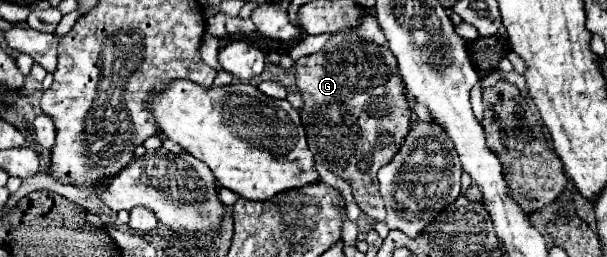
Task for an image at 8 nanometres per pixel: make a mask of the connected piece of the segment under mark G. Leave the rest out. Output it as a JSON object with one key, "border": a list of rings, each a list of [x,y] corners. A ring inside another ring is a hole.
{"border":[[[334,34],[326,46],[310,56],[302,56],[296,62],[296,84],[304,98],[302,124],[308,136],[308,148],[316,162],[322,162],[336,176],[346,180],[354,192],[360,210],[374,218],[384,220],[386,208],[378,192],[378,170],[386,166],[400,150],[404,138],[410,132],[410,112],[404,100],[404,84],[396,68],[396,58],[388,48],[376,48],[356,36]]]}

